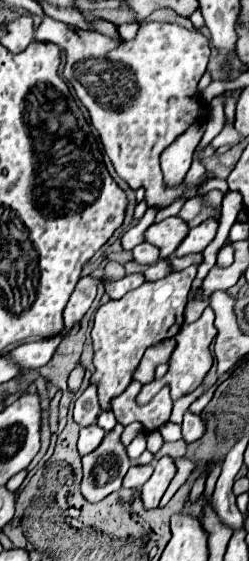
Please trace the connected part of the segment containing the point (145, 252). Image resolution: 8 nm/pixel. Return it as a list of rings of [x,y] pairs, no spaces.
[[[139,243],[133,249],[133,259],[139,265],[153,265],[153,263],[159,261],[159,247],[155,247],[151,243]]]

